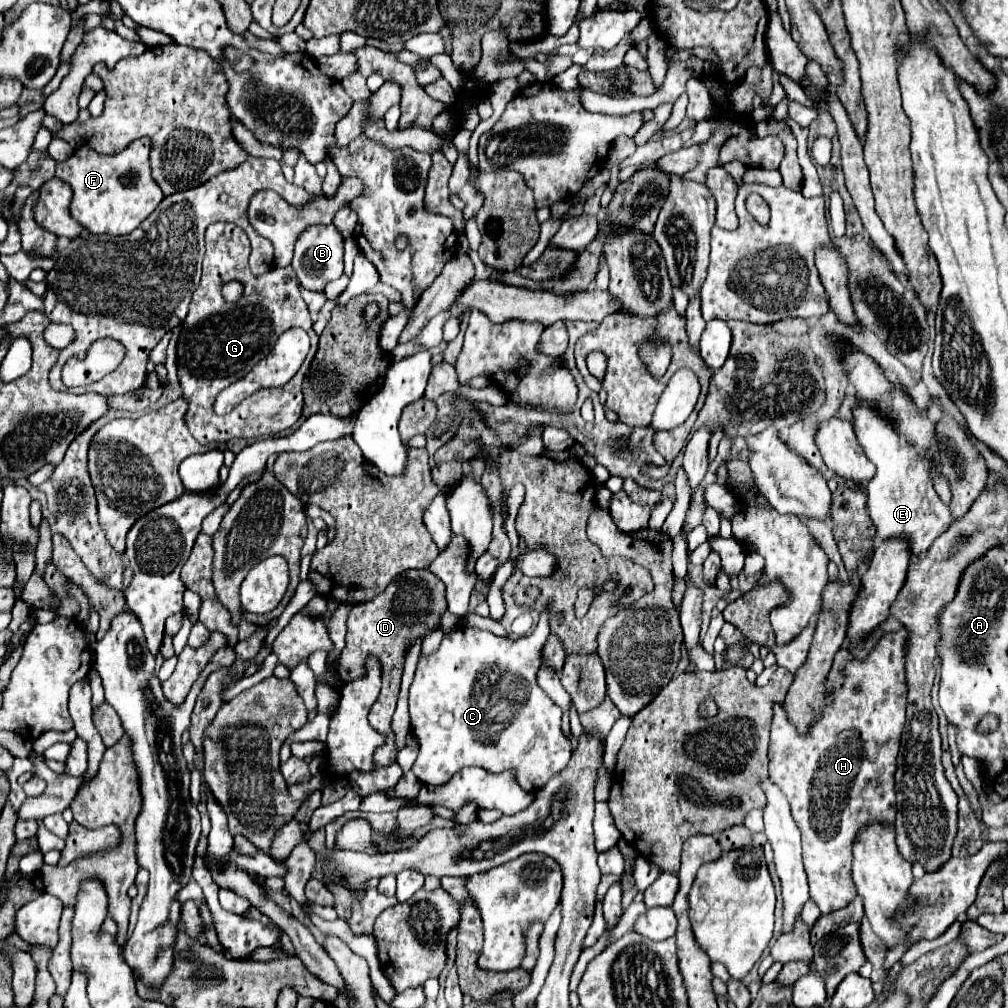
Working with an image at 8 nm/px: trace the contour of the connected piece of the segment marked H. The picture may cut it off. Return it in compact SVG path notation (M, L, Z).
M905 629L885 635L875 651L865 659L851 659L845 649L835 655L835 663L829 671L827 689L835 689L833 701L825 699L825 711L821 721L811 727L807 737L797 735L795 727L787 721L783 705L775 707L769 743L769 777L791 805L793 819L803 837L803 863L809 879L811 899L819 905L821 913L833 913L847 907L857 891L853 887L851 865L853 845L863 827L871 823L893 825L895 823L895 761L901 745L901 733L905 725Z

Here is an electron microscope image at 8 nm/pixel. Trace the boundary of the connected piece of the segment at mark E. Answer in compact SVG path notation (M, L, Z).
M865 401L855 409L853 415L853 425L865 449L865 455L877 469L875 477L867 483L867 509L877 529L877 539L907 539L911 543L911 553L915 557L921 557L931 547L931 543L943 531L947 531L949 523L953 521L951 511L935 493L925 463L917 459L913 447L909 447L905 439L897 435L889 421L881 419Z

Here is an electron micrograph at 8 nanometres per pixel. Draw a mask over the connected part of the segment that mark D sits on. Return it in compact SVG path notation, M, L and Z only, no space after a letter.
M409 569L403 575L393 577L385 591L381 591L369 603L353 605L349 619L347 619L347 645L341 653L341 667L349 671L349 679L361 679L365 675L365 661L369 657L377 657L383 671L383 687L377 701L371 705L369 723L375 731L385 737L385 743L377 747L373 765L375 769L389 767L397 761L397 747L395 747L395 731L391 729L391 719L397 705L399 683L403 673L403 663L407 655L407 647L417 641L425 639L431 631L441 625L441 613L447 609L445 597L445 583L433 575L429 569Z

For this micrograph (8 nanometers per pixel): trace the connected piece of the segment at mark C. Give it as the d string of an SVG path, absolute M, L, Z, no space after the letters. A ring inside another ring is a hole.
M541 613L535 631L527 637L505 639L477 627L457 627L443 637L433 655L419 657L415 679L409 689L411 729L419 741L419 755L411 771L419 781L441 785L461 767L477 765L493 773L515 769L517 783L521 783L525 791L535 793L569 765L571 743L561 733L561 709L537 685L537 671L547 637L549 617L547 613Z

